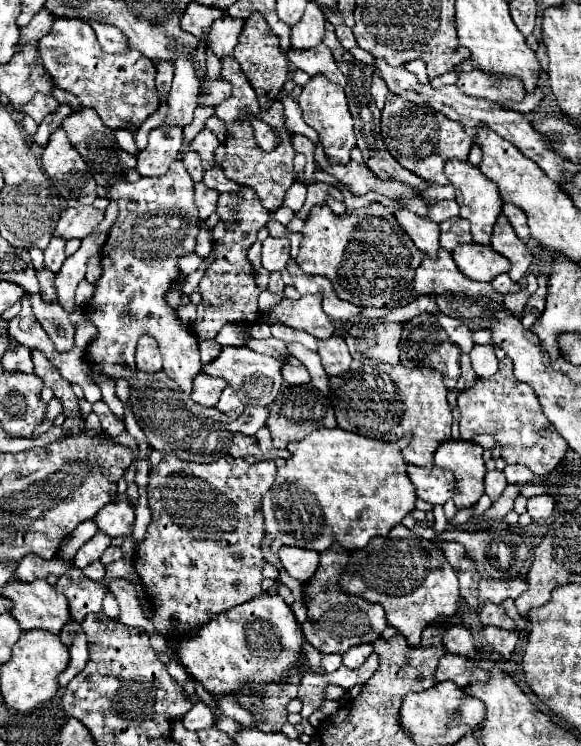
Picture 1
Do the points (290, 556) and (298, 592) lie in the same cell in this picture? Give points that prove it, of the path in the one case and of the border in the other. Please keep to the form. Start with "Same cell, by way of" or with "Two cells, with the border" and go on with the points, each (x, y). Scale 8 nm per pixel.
Two cells, with the border (281, 569), (284, 569), (291, 577), (293, 577), (293, 579), (296, 579), (297, 581), (300, 581), (301, 583), (305, 584)

